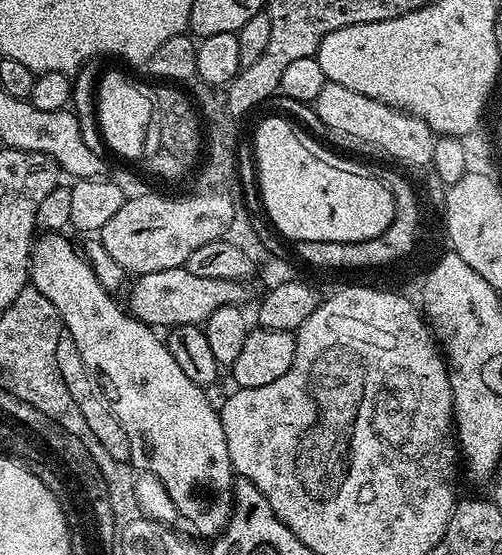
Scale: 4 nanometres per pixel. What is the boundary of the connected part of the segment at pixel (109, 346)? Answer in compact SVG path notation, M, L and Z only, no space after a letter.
M46 232L35 237L30 265L31 287L46 294L46 298L54 302L65 333L72 336L74 343L79 346L82 362L86 362L86 366L94 373L104 390L104 399L111 406L122 430L126 430L126 438L130 438L134 464L161 480L174 506L188 524L190 522L196 527L198 535L207 538L219 536L232 517L234 473L217 405L208 401L204 393L207 391L201 385L186 378L178 362L174 362L174 354L170 354L161 333L125 310L121 301L119 304L117 297L105 290L98 278L94 278L94 270L84 259L83 251L77 245L75 248L66 237L58 232Z

